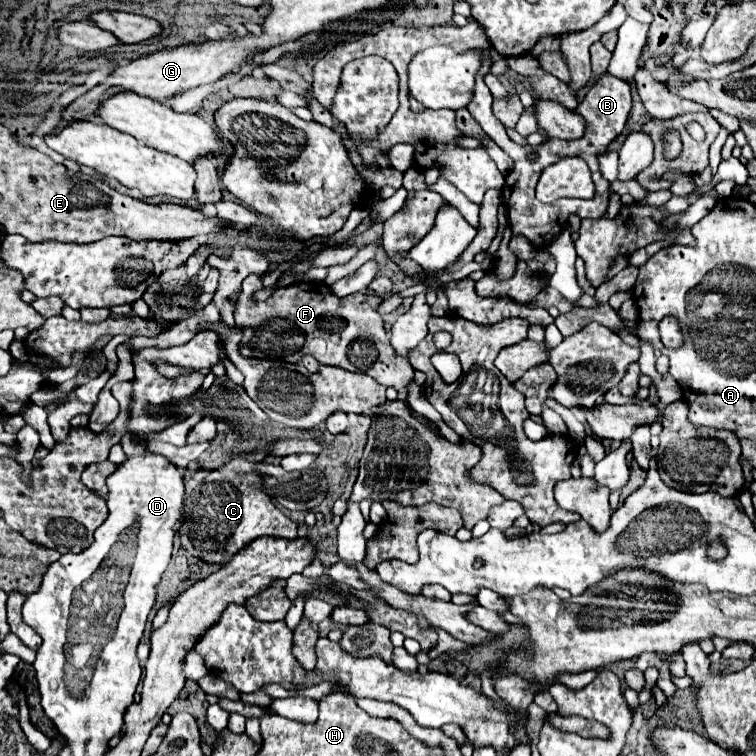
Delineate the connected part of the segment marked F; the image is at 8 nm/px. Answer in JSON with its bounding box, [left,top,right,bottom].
[234,276,414,406]

